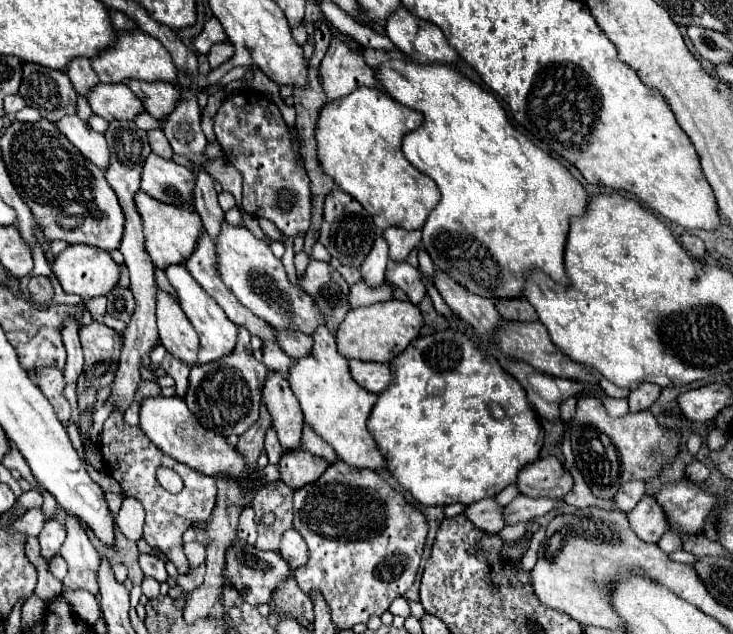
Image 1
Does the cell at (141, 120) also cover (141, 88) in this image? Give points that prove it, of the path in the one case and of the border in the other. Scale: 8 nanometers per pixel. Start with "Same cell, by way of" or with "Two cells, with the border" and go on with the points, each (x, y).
Two cells, with the border (145, 112), (148, 112), (150, 115), (152, 115), (152, 117), (155, 117), (156, 119), (160, 120)

